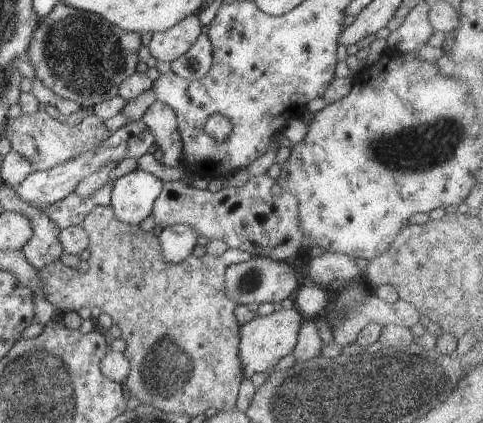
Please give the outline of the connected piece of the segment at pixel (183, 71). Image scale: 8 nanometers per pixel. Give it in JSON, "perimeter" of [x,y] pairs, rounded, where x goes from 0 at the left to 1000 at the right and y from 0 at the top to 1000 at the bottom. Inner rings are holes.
{"perimeter":[[[429,76],[412,83],[400,109],[352,151],[366,180],[389,191],[424,182],[441,156],[441,99],[429,85]]]}

